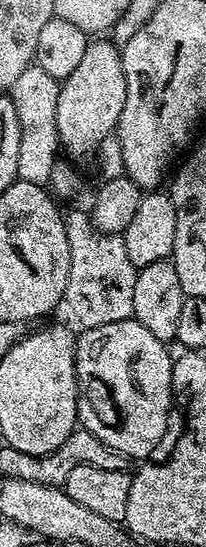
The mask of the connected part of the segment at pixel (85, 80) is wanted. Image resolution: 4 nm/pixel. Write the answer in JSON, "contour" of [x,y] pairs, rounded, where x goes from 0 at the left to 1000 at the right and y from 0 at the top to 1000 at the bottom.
{"contour":[[[500,73],[427,75],[403,108],[374,117],[359,132],[335,132],[325,143],[301,144],[291,174],[277,179],[277,241],[301,272],[345,282],[422,282],[476,260],[500,260],[519,250],[563,243],[587,212],[587,197],[607,197],[607,124],[597,101],[573,82]]]}

